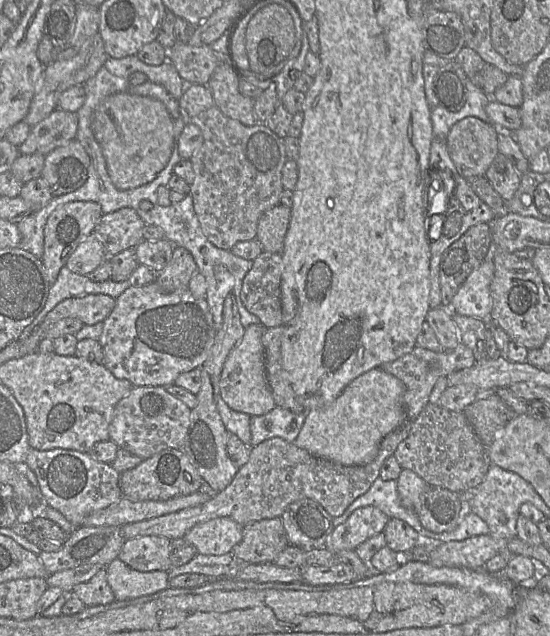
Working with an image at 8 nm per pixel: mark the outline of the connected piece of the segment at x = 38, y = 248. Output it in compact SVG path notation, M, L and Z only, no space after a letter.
M51 207L39 209L16 223L21 234L19 248L39 259L44 252L44 228L51 213Z

